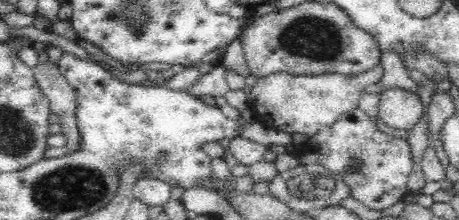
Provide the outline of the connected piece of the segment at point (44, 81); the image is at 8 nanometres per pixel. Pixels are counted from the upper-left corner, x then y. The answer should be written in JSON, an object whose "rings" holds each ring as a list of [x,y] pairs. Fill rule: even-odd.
{"rings":[[[49,61],[40,63],[33,68],[33,72],[41,91],[49,100],[51,113],[59,115],[58,123],[62,126],[61,132],[67,140],[67,143],[62,147],[48,147],[42,155],[42,160],[71,155],[81,145],[81,134],[79,134],[75,115],[77,110],[75,91],[65,76],[61,74],[57,64]]]}

